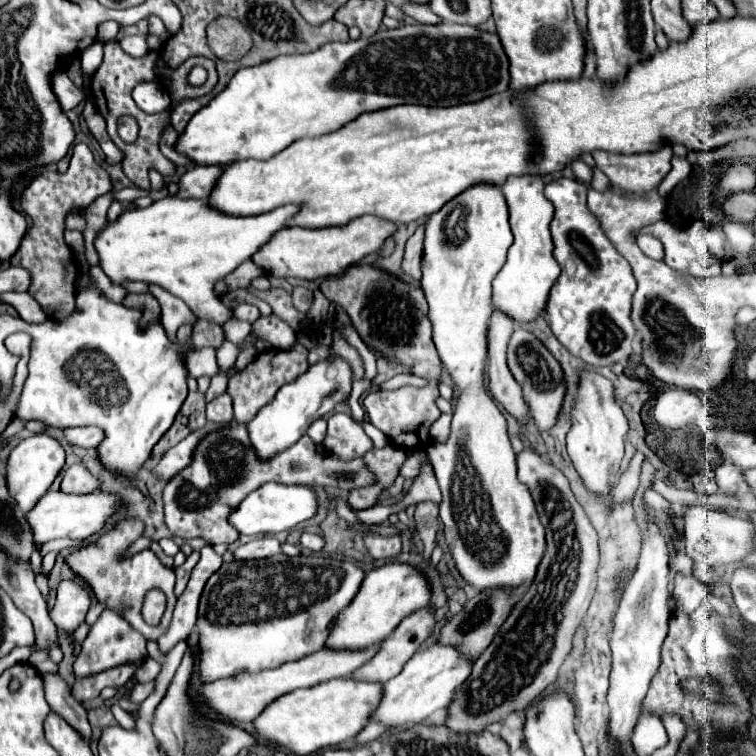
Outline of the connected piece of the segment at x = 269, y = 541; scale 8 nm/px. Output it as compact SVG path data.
M263 537L263 539L255 539L255 541L249 541L241 547L237 547L233 555L235 555L235 559L265 559L265 557L271 557L277 553L281 553L279 541L273 537Z

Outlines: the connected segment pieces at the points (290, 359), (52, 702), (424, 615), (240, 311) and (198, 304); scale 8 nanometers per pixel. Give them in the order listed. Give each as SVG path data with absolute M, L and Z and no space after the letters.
M297 341L297 343L293 343L293 347L289 347L289 351L261 351L255 361L251 361L243 371L239 371L237 375L233 375L229 379L227 393L233 397L235 421L237 423L249 423L263 405L267 405L269 401L273 401L275 393L285 383L295 381L297 377L301 377L309 369L307 355L309 355L309 349L303 347Z
M51 673L51 675L43 675L43 683L45 683L45 699L51 711L61 715L69 725L75 727L79 735L83 735L85 741L89 741L91 725L87 721L85 707L71 697L71 691L65 685L65 681L57 673Z
M419 609L417 613L411 613L405 617L399 627L383 641L375 657L371 657L367 663L357 667L351 673L351 679L357 681L387 681L395 677L403 663L419 649L419 645L427 639L435 625L433 615L429 609Z
M241 303L233 309L233 319L239 319L239 321L249 321L249 323L255 323L255 319L261 317L259 309L255 305L249 305L249 303Z
M165 197L165 199L153 201L145 209L125 209L113 223L107 221L105 229L99 231L95 239L95 249L99 255L101 269L115 285L121 285L125 281L145 281L149 285L159 285L167 289L171 295L183 299L197 319L211 319L215 323L225 323L229 319L229 309L225 309L225 305L217 297L211 297L211 289L215 281L223 279L237 265L247 261L263 243L269 241L269 237L275 231L283 229L285 221L295 211L297 207L285 205L263 215L231 217L231 215L213 211L211 207L207 207L207 201L203 199L183 201L177 197Z

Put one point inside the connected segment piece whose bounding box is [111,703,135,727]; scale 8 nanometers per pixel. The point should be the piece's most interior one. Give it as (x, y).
(123, 718)

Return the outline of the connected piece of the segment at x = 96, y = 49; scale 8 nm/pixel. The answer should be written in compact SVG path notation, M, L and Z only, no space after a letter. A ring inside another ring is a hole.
M95 41L89 49L85 49L81 53L81 65L89 75L93 75L97 71L101 61L103 61L103 41Z

